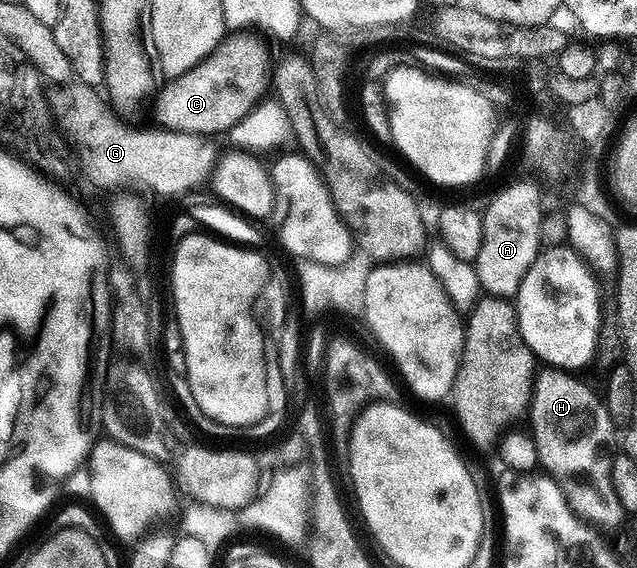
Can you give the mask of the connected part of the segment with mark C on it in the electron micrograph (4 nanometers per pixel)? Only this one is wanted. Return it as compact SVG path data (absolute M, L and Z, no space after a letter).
M231 32L224 37L219 46L207 57L201 60L189 72L170 79L167 87L158 91L155 102L155 114L162 125L169 130L178 130L180 134L202 134L212 136L227 132L235 126L246 114L259 105L263 94L269 90L269 79L273 74L273 57L267 51L260 35L255 32Z

